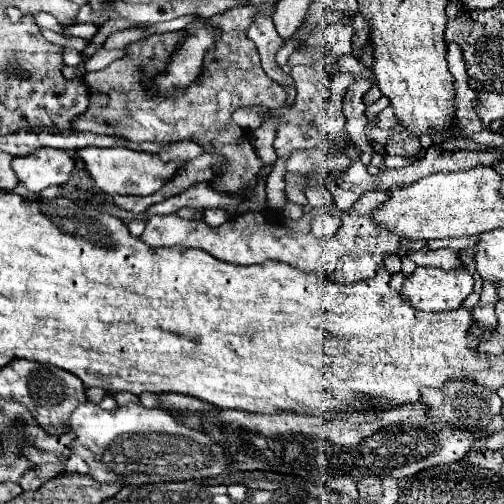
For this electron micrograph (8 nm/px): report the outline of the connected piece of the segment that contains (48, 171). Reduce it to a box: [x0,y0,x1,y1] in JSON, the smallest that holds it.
[12,148,76,192]

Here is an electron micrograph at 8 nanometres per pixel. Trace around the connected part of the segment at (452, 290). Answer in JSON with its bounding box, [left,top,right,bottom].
[402,266,472,312]

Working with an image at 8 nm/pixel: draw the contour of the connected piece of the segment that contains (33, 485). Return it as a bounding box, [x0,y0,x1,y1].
[20,468,42,490]

